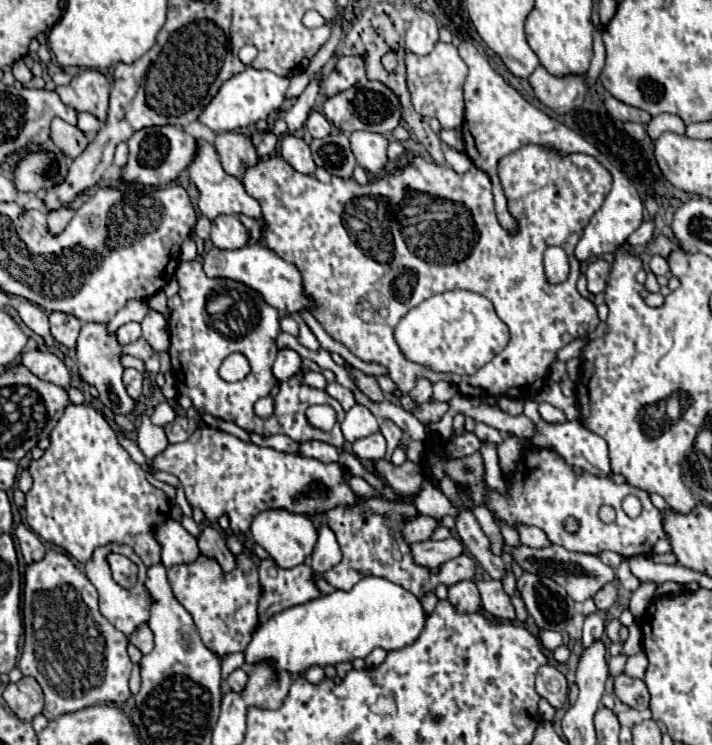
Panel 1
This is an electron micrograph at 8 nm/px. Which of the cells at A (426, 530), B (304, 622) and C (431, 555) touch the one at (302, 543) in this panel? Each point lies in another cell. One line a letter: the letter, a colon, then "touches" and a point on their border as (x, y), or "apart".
A: apart
B: apart
C: apart

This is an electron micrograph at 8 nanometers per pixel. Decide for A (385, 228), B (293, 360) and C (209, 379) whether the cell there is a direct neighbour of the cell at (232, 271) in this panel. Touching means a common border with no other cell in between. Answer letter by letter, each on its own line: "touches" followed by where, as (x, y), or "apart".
A: touches (295, 266)
B: apart
C: touches (243, 284)

